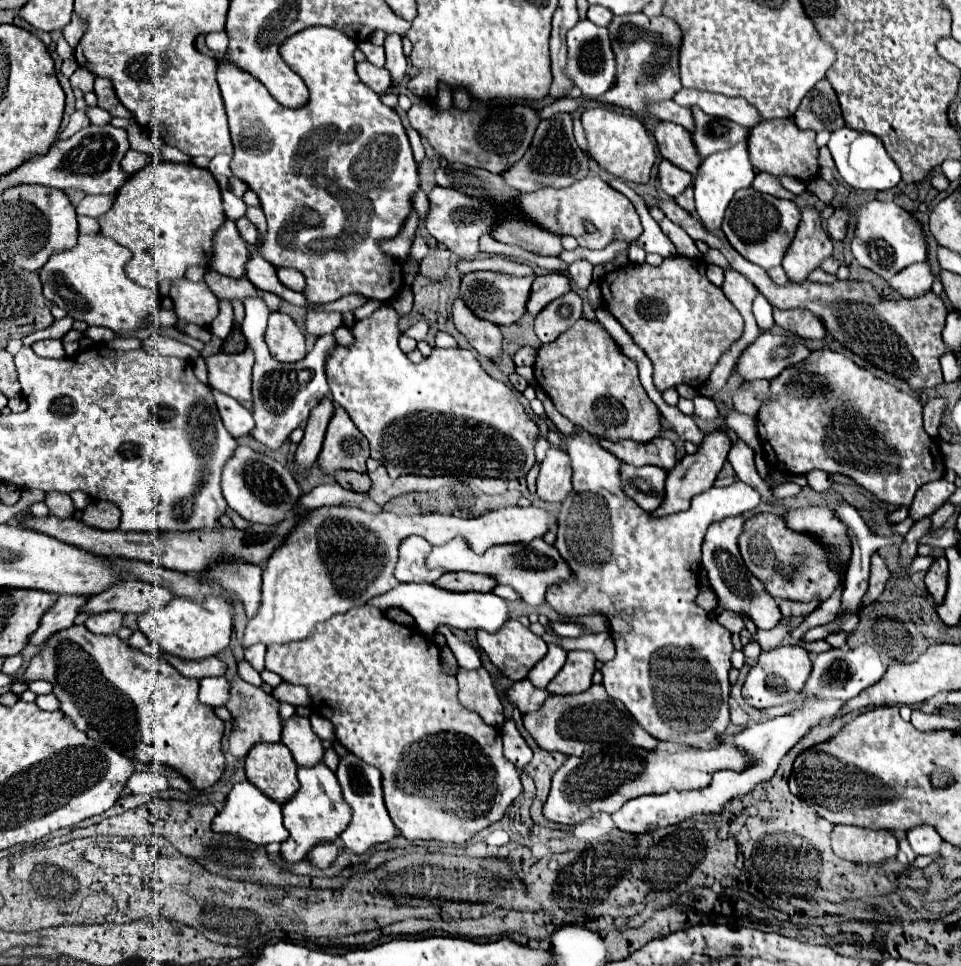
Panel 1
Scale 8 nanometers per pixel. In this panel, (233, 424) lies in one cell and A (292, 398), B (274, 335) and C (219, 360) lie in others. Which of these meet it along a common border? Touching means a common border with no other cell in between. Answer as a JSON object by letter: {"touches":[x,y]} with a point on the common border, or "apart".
{"A":{"touches":[253,420]},"B":"apart","C":{"touches":[232,397]}}

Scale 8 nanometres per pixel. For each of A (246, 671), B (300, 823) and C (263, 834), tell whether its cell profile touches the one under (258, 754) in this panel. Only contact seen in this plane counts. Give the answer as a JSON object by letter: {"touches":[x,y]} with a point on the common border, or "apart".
{"A":"apart","B":{"touches":[298,786]},"C":{"touches":[263,791]}}

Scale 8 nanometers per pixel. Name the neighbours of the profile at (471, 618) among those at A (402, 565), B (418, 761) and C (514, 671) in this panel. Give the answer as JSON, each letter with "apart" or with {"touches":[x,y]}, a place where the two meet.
{"A":{"touches":[417,582]},"B":{"touches":[422,633]},"C":{"touches":[496,630]}}

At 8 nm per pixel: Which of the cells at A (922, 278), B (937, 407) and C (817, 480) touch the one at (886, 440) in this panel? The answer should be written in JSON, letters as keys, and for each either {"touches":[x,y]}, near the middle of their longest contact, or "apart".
{"A":"apart","B":{"touches":[923,426]},"C":{"touches":[819,469]}}

